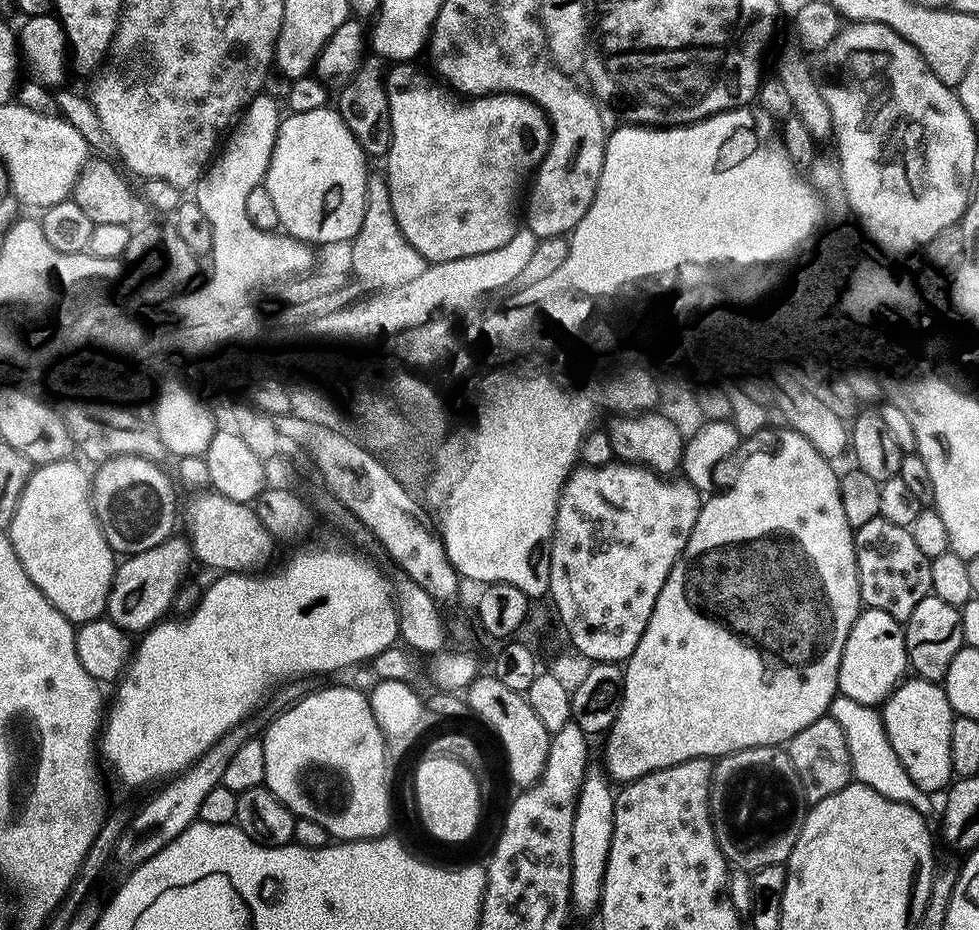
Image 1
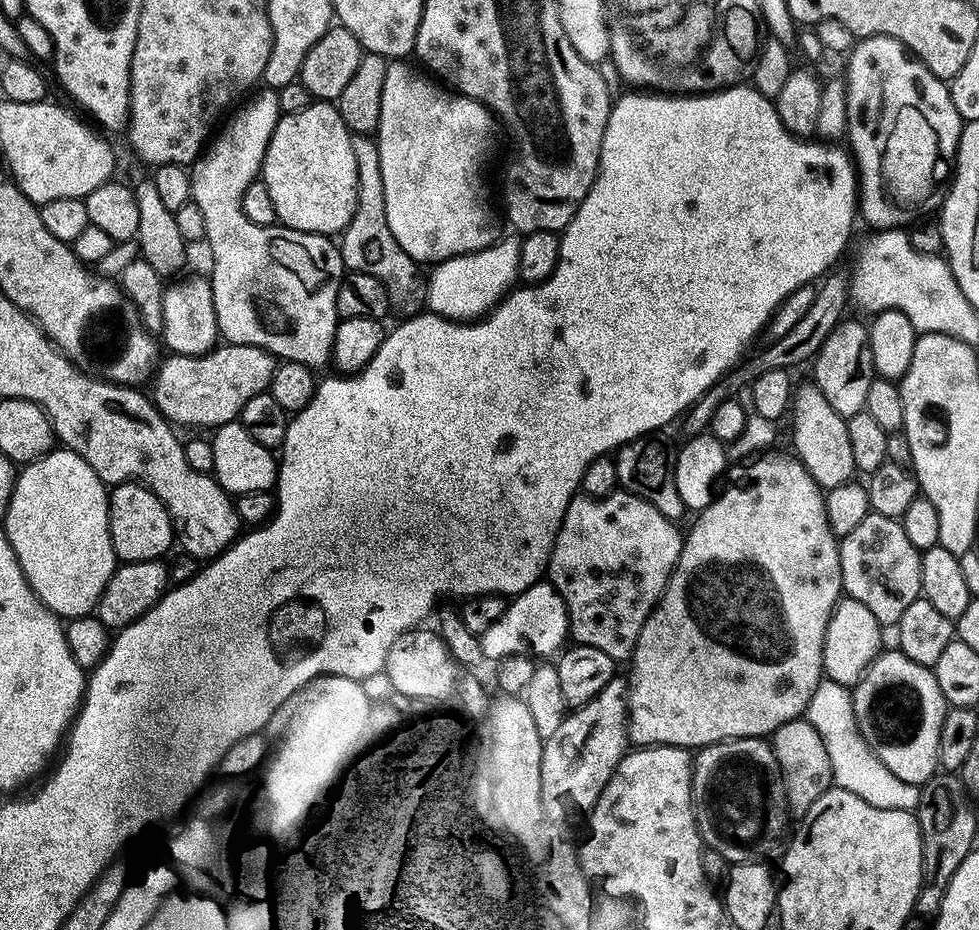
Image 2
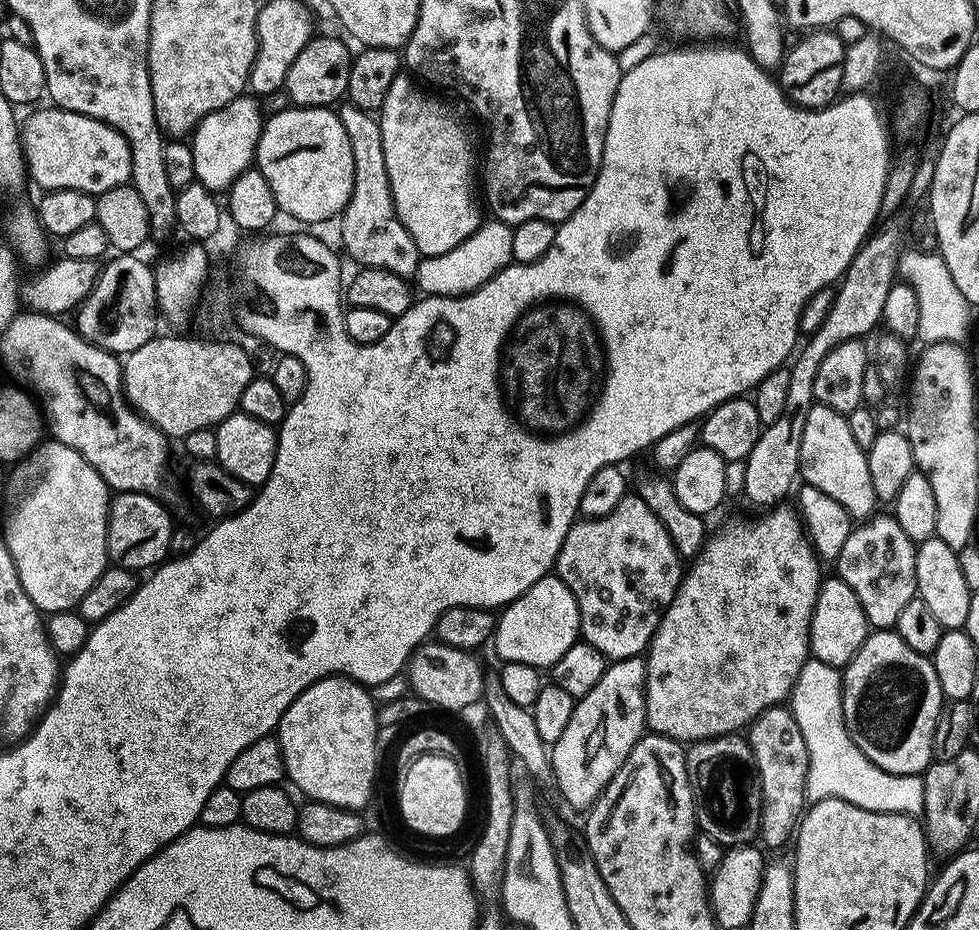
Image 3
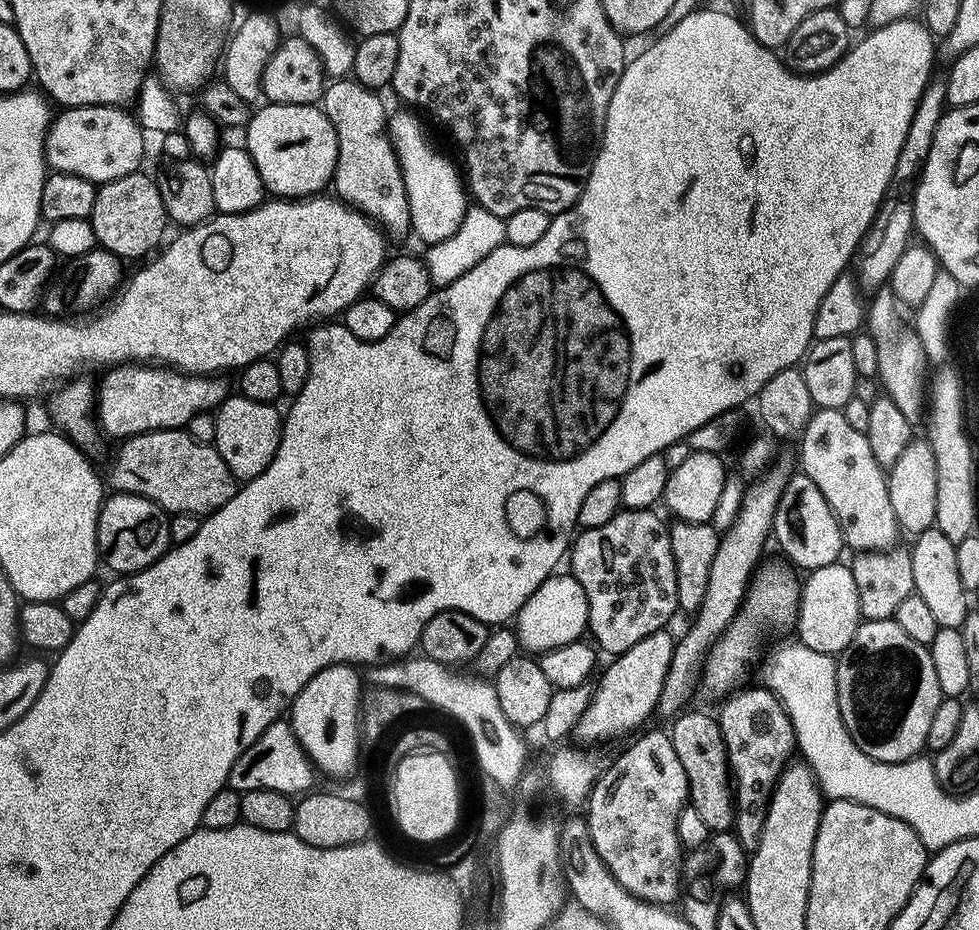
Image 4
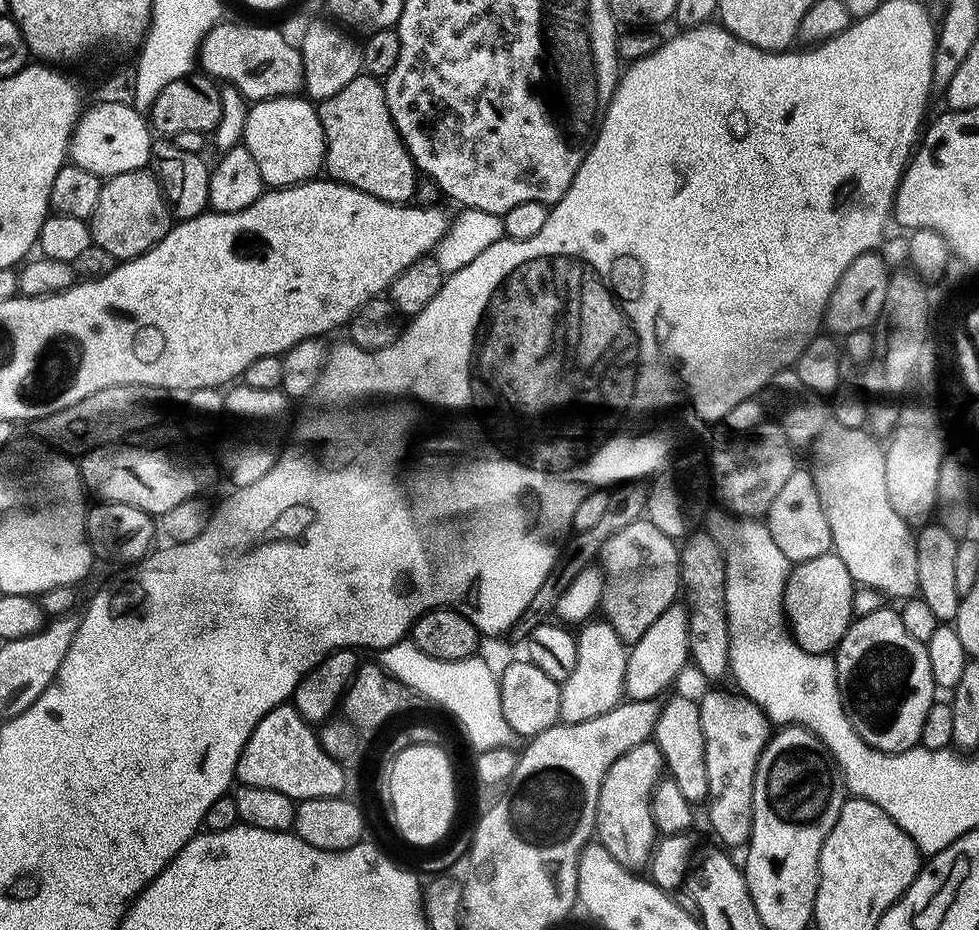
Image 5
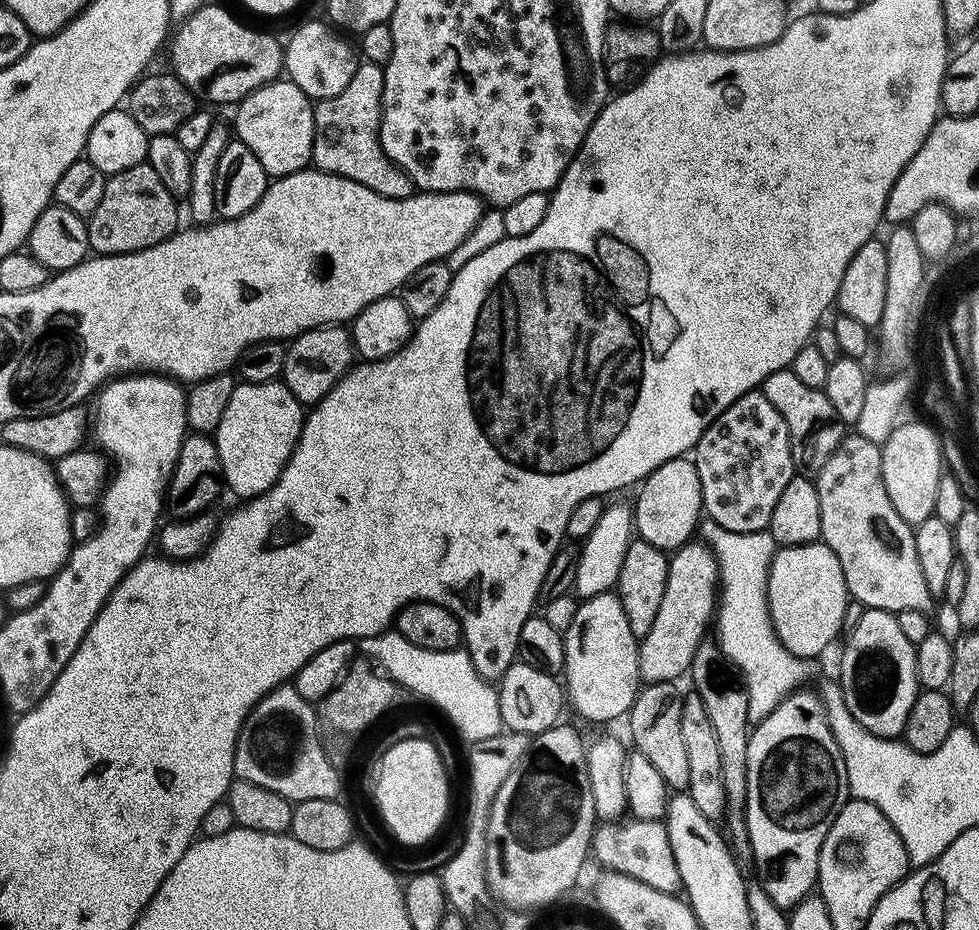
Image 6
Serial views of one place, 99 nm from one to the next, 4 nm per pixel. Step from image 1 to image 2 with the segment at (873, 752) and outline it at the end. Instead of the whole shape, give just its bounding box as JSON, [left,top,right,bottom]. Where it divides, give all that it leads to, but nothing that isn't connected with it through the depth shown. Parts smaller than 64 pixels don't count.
[808,678,920,810]

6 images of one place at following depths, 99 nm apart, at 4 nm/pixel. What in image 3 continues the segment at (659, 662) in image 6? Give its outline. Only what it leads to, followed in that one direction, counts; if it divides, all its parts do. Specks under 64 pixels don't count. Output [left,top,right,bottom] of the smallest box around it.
[551,655,648,810]

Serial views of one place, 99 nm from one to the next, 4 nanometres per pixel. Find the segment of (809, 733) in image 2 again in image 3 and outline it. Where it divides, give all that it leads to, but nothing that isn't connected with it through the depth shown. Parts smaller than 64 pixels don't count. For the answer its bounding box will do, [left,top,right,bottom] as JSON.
[746,706,808,849]

